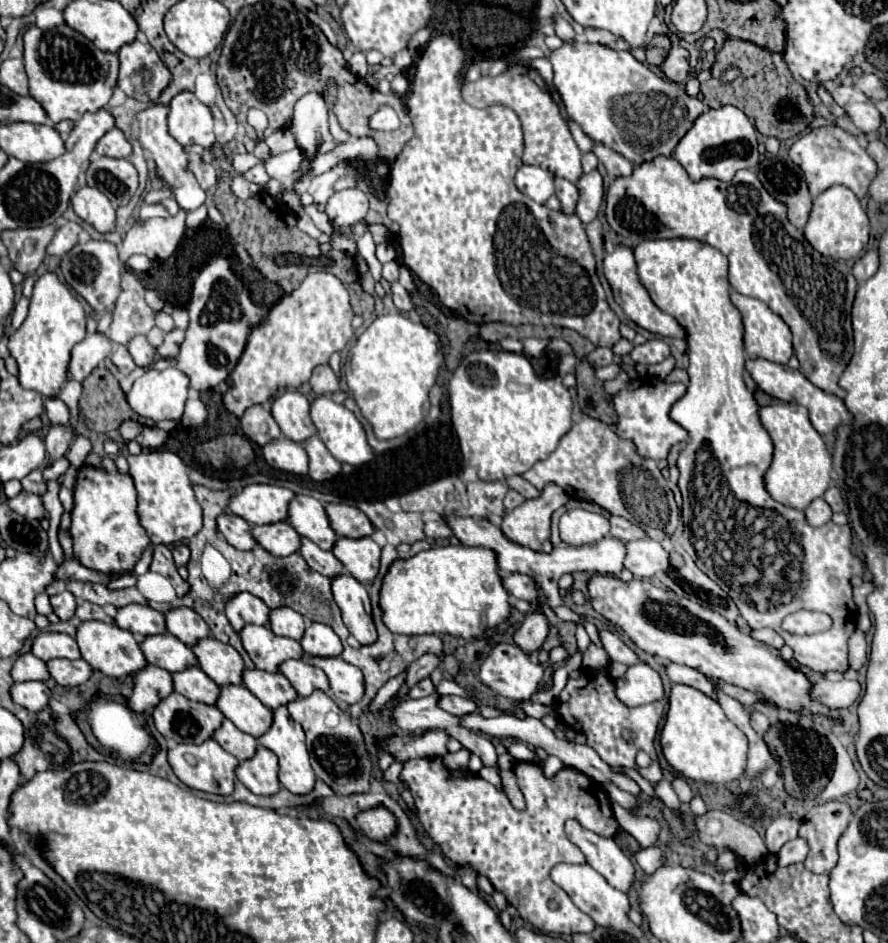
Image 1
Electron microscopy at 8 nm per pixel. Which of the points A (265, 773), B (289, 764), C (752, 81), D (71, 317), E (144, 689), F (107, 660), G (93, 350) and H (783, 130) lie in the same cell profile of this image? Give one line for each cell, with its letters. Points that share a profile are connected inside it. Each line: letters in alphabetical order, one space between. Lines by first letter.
A
B
C H
D
E
F
G

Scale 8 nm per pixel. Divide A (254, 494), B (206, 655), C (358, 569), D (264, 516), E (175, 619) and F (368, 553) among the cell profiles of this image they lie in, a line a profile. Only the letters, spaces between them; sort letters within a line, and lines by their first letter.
A D
B
C F
E

